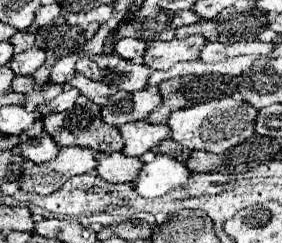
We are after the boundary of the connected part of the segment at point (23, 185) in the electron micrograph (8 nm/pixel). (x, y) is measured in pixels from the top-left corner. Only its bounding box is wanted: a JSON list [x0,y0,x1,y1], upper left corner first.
[20,147,96,195]

